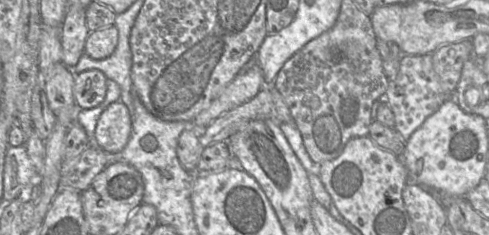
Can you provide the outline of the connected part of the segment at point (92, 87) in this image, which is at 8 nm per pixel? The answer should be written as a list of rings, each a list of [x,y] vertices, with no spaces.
[[[98,69],[75,74],[73,96],[78,109],[94,108],[106,95],[106,76]]]

